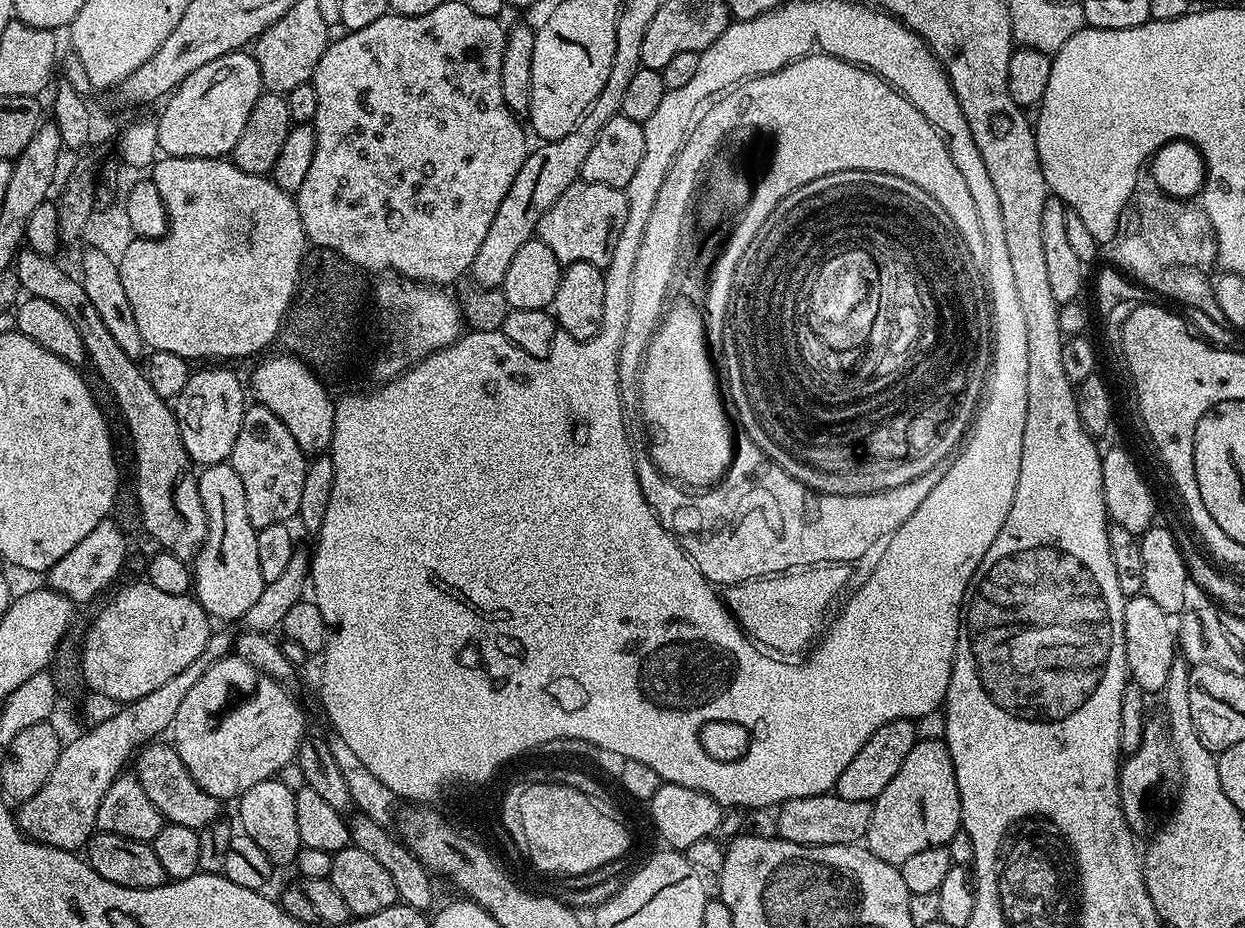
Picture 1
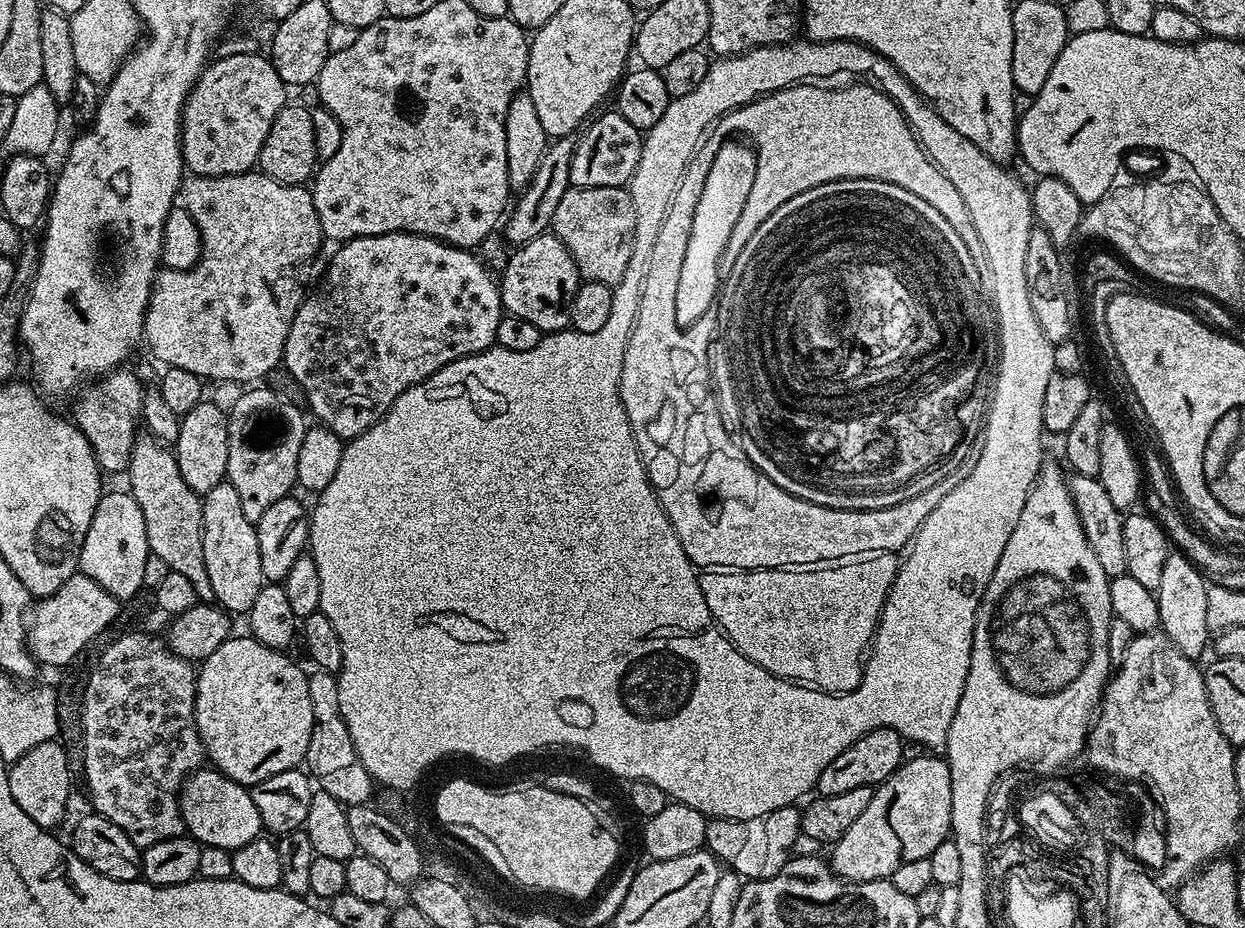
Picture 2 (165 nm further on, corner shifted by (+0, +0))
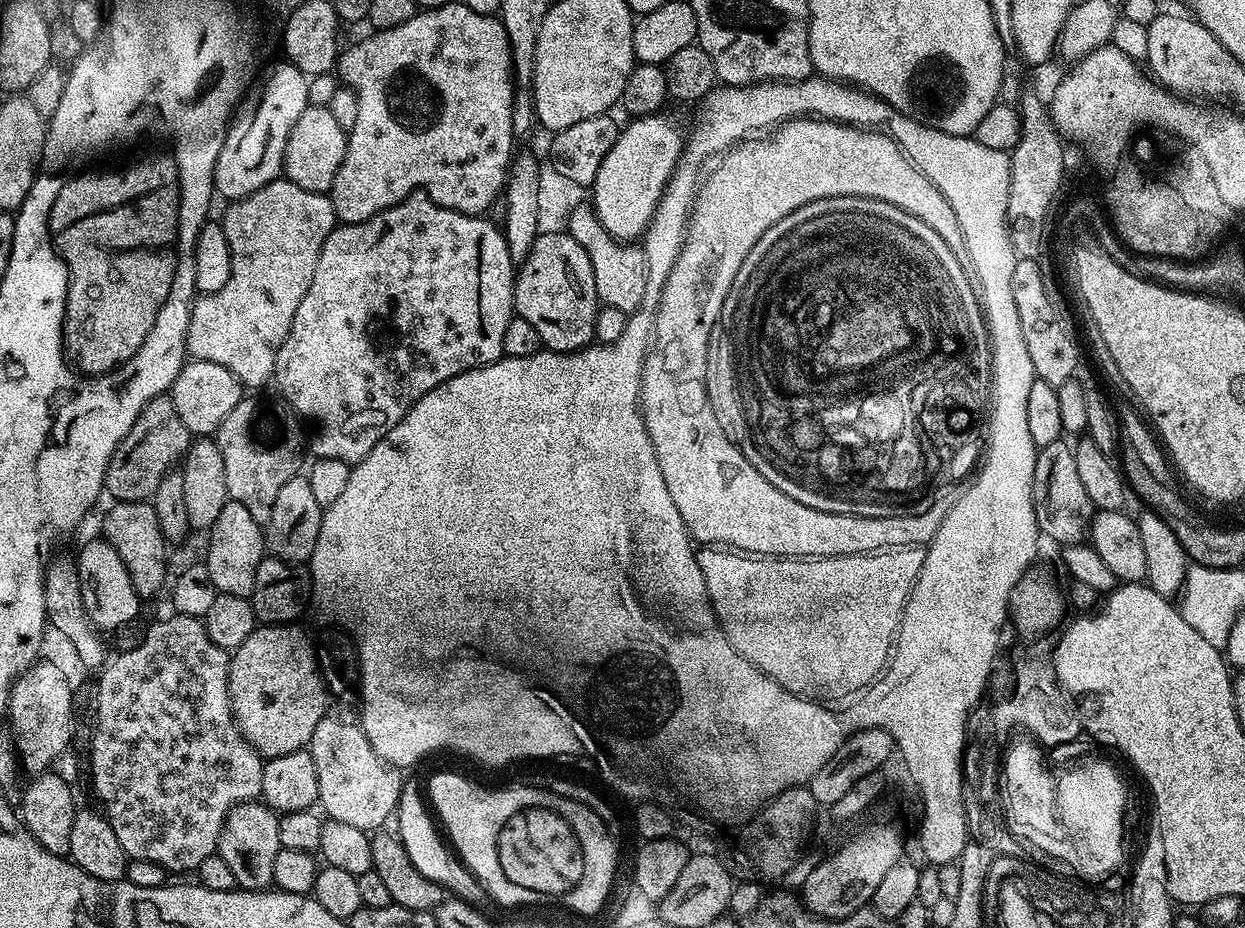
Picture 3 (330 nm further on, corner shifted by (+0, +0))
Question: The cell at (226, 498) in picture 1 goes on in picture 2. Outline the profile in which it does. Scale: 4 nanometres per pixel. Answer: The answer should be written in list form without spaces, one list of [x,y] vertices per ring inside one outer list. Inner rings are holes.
[[[227,482],[203,493],[204,505],[204,557],[210,586],[214,586],[215,603],[229,614],[247,614],[258,598],[258,590],[265,586],[262,574],[262,558],[258,554],[256,525],[242,514],[242,502],[238,490]]]

